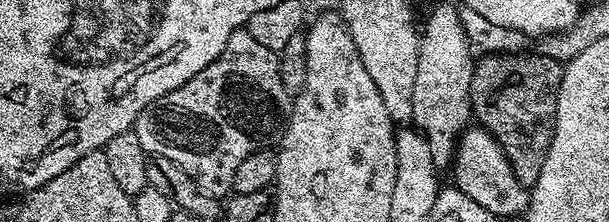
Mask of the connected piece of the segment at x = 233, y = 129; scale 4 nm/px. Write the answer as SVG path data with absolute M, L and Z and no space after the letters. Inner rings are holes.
M250 28L238 29L225 43L225 51L184 83L183 133L171 133L171 97L164 95L141 111L133 132L139 137L144 154L155 153L156 158L169 159L204 182L230 182L237 167L241 167L241 159L266 146L270 137L278 138L286 126L293 97L287 94L275 57L276 50L257 43Z

